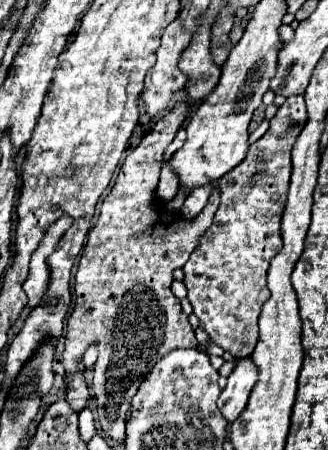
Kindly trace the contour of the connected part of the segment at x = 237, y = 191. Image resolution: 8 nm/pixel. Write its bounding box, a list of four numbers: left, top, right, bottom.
[184,93,308,359]

